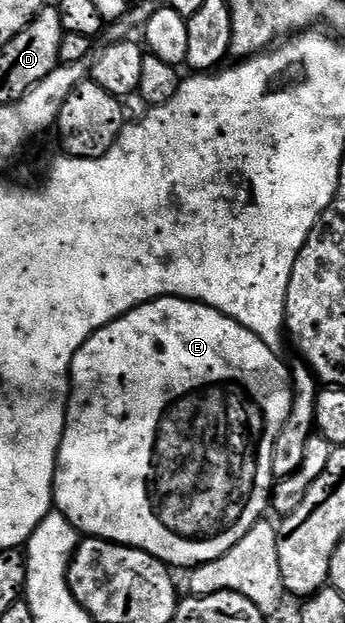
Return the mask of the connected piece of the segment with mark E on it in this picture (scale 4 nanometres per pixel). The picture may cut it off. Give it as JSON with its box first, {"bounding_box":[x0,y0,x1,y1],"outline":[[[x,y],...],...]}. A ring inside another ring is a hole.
{"bounding_box":[54,296,294,570],"outline":[[[165,296],[147,304],[141,304],[133,308],[128,314],[108,322],[108,326],[96,330],[96,334],[92,334],[92,338],[88,338],[88,342],[84,342],[84,346],[80,346],[80,350],[76,350],[76,354],[72,358],[72,366],[70,367],[70,406],[66,410],[66,433],[62,439],[62,449],[58,451],[58,469],[54,475],[54,508],[65,515],[67,520],[78,529],[83,537],[96,540],[110,540],[114,544],[123,544],[129,548],[139,548],[148,554],[152,554],[156,559],[162,560],[174,570],[179,570],[178,568],[193,570],[200,564],[207,564],[216,558],[220,558],[220,554],[228,554],[228,550],[232,550],[232,546],[236,546],[236,542],[240,542],[240,538],[244,538],[244,534],[248,534],[248,530],[252,530],[255,522],[267,515],[266,508],[268,512],[268,505],[272,500],[272,493],[276,483],[276,477],[272,470],[276,442],[280,438],[282,427],[288,422],[290,412],[294,409],[292,372],[288,364],[286,368],[285,362],[281,360],[282,358],[279,353],[273,352],[260,337],[252,334],[252,330],[240,326],[220,310],[195,300],[185,300],[179,296]]]}

